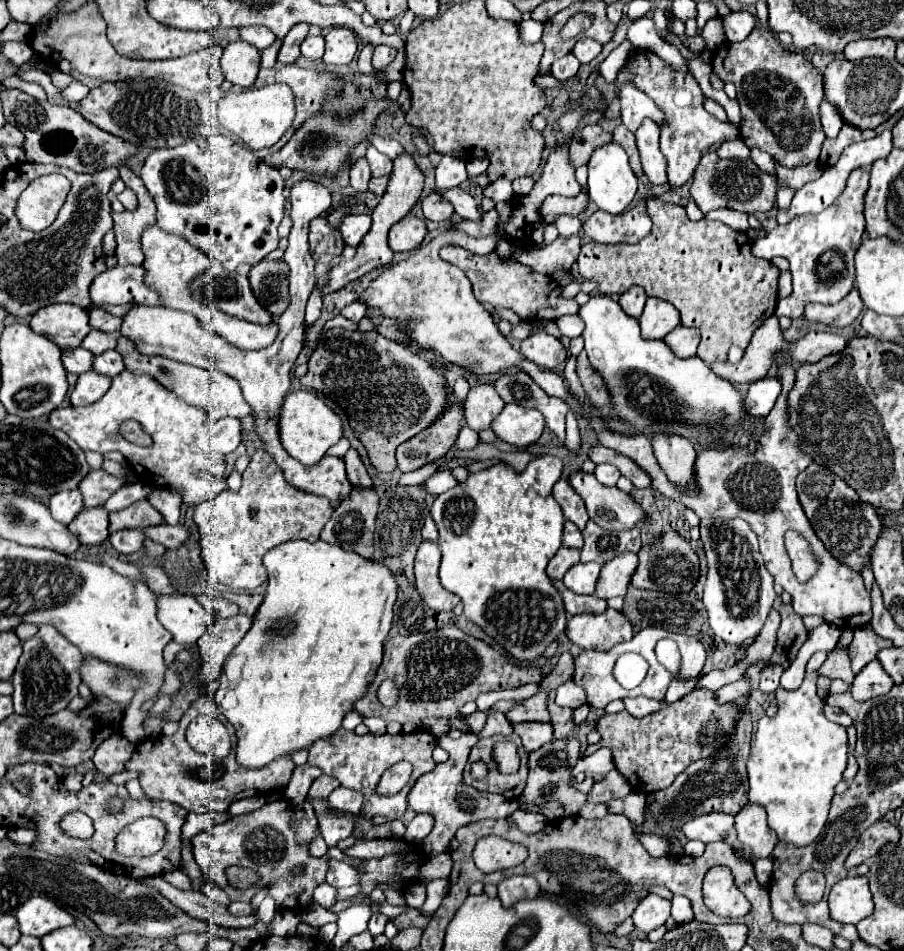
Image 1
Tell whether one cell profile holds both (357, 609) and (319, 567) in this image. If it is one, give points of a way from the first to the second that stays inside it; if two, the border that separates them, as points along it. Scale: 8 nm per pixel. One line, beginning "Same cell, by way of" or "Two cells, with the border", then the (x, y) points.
Same cell, by way of (337, 588)

